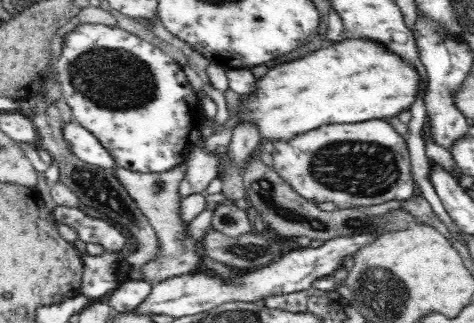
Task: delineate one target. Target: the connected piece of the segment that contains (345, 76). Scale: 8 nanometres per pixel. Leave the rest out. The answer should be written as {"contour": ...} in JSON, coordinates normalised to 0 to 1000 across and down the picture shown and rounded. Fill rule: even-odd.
{"contour":[[[724,121],[694,146],[671,152],[637,183],[586,201],[561,220],[553,238],[536,238],[540,276],[506,294],[496,365],[502,387],[530,387],[546,406],[549,437],[605,440],[629,418],[667,402],[692,381],[762,381],[785,368],[833,368],[844,344],[857,344],[878,307],[890,245],[882,214],[867,207],[848,176],[829,170],[808,139],[785,124]]]}

